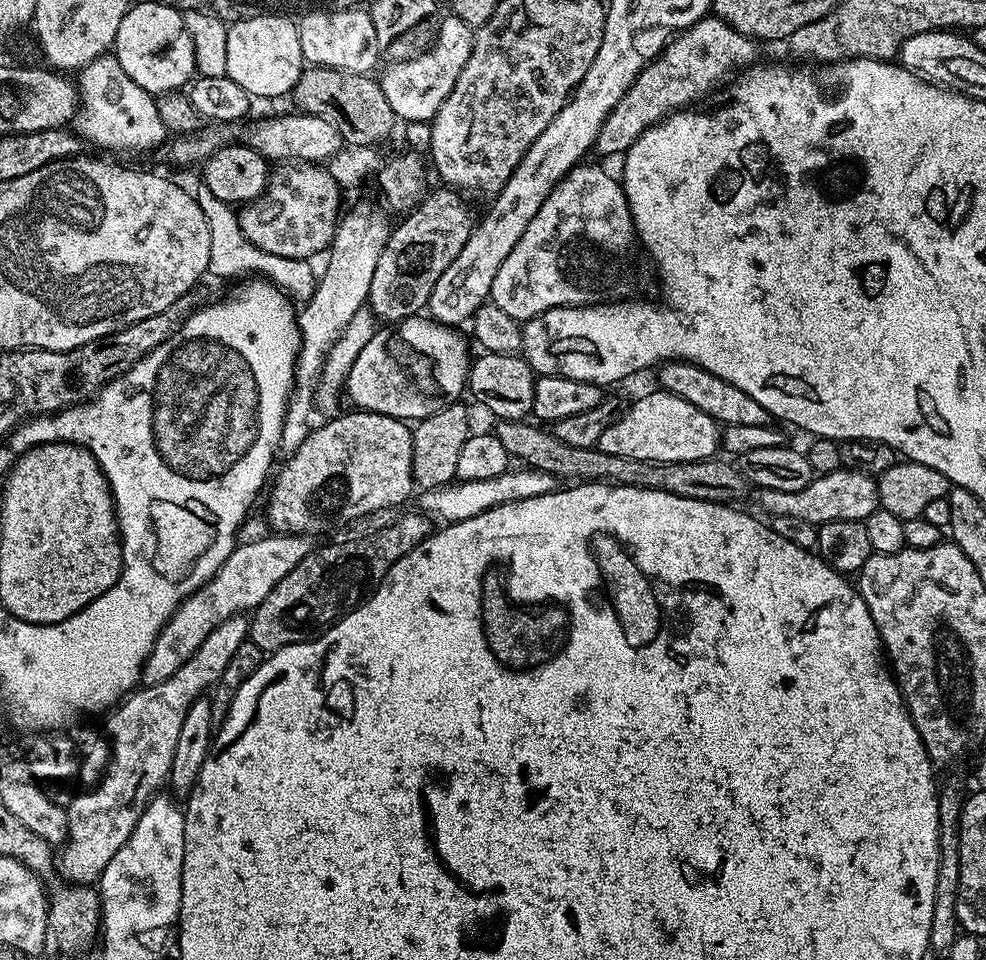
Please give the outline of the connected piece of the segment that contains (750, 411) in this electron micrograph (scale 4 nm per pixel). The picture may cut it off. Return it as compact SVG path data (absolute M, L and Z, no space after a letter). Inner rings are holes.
M670 360L659 365L659 372L659 387L663 391L678 398L686 398L686 402L690 402L690 406L698 406L702 414L710 414L710 418L716 421L717 425L769 426L773 423L774 417L768 413L766 406L754 402L754 398L750 398L750 394L744 393L743 390L738 390L738 386L730 386L730 382L718 378L718 374L702 370L702 366L685 360Z

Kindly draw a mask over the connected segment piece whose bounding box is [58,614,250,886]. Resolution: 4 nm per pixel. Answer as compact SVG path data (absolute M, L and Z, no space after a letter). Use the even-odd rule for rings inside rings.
M247 615L231 616L210 632L182 670L157 684L137 687L111 713L113 716L104 724L104 733L89 746L88 753L83 753L78 780L84 783L84 789L66 808L68 840L58 856L58 872L60 868L68 879L65 881L85 886L99 881L110 858L134 834L146 806L169 779L174 746L178 746L178 734L190 706L207 693L204 691L211 684L218 683L220 675L231 666L232 659L249 639L249 623Z

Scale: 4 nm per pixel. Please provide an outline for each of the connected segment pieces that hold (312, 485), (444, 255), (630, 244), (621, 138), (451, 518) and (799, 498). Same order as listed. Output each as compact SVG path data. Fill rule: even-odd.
M346 412L331 417L324 422L328 424L321 428L313 427L308 437L287 457L284 469L275 473L272 493L268 496L268 520L272 523L273 533L316 538L319 532L335 524L348 524L351 520L360 520L363 516L396 508L414 492L412 428L403 420L395 420L377 412Z
M446 186L429 191L389 233L378 258L368 295L368 306L379 321L393 324L421 313L428 304L434 285L465 248L472 235L474 220L462 202L463 197Z
M581 162L577 164L576 167L564 175L563 180L561 180L553 192L548 195L546 202L542 202L542 206L538 210L538 214L534 214L530 226L526 226L526 230L522 234L522 238L518 238L514 250L510 250L506 262L502 262L502 266L498 266L498 274L494 274L494 286L492 287L492 295L490 297L491 303L501 307L502 310L514 320L527 322L551 308L584 308L588 304L615 302L633 295L632 251L638 248L638 237L636 227L632 221L632 215L630 214L628 199L624 193L621 181L617 179L617 177L615 180L610 173L603 172L598 165L588 163L589 162Z
M715 14L704 16L698 22L694 22L694 26L684 29L683 32L676 33L668 41L668 45L656 55L656 59L651 60L640 71L638 78L634 78L630 90L626 94L622 94L622 102L618 102L618 106L614 106L614 110L610 110L606 122L602 122L602 130L598 130L598 138L594 145L595 151L597 153L600 151L604 156L617 155L616 157L627 152L630 145L651 124L657 124L658 121L669 116L672 112L703 101L709 94L715 93L729 78L751 68L758 60L756 47L758 47L758 44L753 37L734 30L726 21L718 19Z
M512 466L507 472L498 474L494 478L481 480L456 480L451 484L444 484L441 488L429 488L421 491L419 511L427 514L436 522L455 522L474 518L491 508L497 508L510 502L518 502L526 498L538 498L542 494L557 491L557 477L546 470L529 468L527 466Z
M843 466L832 472L817 475L802 490L787 492L786 490L770 490L761 488L755 493L756 500L764 512L769 512L769 517L778 515L790 515L802 518L803 521L819 526L826 522L838 522L839 520L865 520L874 510L880 507L876 481L864 472L856 472L852 468Z

